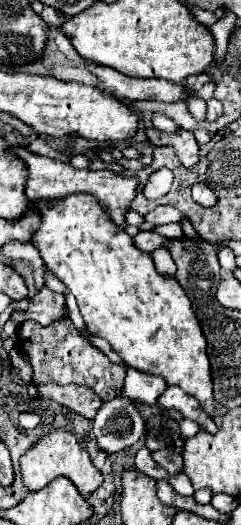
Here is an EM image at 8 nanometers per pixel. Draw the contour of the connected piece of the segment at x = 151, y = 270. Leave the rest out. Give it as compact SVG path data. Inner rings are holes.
M74 194L62 200L40 200L38 210L42 212L42 226L32 236L32 242L38 246L44 264L76 296L88 332L92 336L106 338L124 360L124 364L130 364L132 368L146 374L162 376L168 386L180 386L186 394L194 396L204 412L212 418L216 406L212 398L212 372L206 354L206 338L202 334L198 318L194 316L192 304L186 292L182 292L178 280L158 274L150 254L134 248L132 238L116 228L104 208L92 196Z

